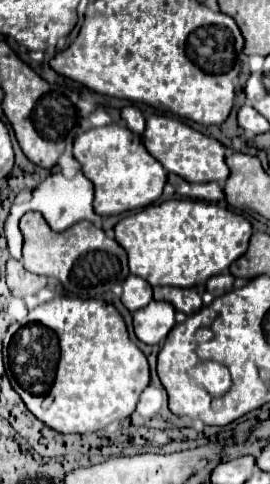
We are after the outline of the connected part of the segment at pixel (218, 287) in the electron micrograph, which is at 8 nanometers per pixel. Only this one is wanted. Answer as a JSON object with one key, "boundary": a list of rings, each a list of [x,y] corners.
{"boundary":[[[223,271],[221,275],[215,275],[207,281],[207,291],[213,297],[221,297],[233,289],[233,281],[235,281],[235,277],[229,271]]]}

